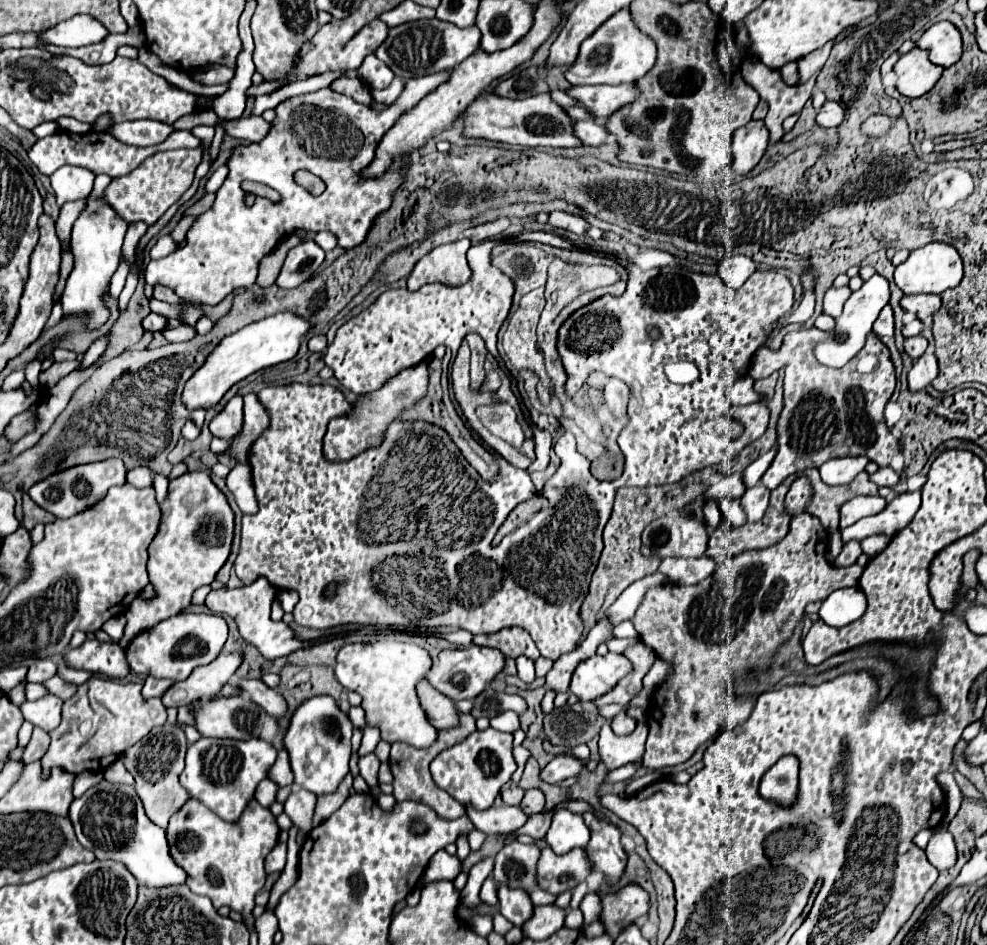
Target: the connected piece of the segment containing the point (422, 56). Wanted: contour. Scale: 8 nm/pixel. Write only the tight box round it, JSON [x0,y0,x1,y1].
[374,18,482,80]

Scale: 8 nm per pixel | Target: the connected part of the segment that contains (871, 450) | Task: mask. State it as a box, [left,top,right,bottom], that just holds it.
[748,328,898,490]

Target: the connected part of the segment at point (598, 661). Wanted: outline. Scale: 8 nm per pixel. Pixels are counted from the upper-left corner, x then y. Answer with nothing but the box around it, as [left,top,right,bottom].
[570,654,630,700]

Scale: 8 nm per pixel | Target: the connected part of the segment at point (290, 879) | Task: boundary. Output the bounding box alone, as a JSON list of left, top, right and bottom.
[266,825,301,910]

